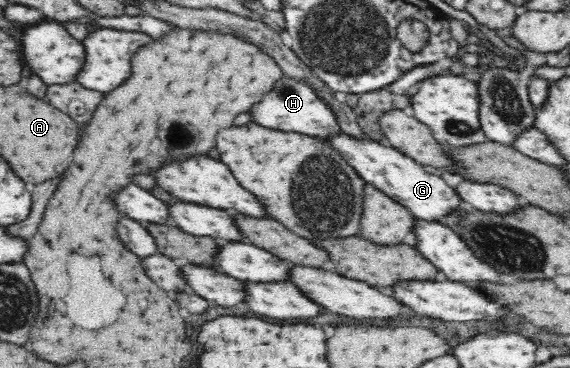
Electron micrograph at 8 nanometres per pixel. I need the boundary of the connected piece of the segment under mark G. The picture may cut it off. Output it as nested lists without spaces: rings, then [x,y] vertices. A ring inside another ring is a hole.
[[[336,134],[330,138],[330,141],[341,151],[346,161],[362,175],[362,179],[366,179],[367,183],[374,183],[378,189],[397,199],[408,207],[416,218],[422,221],[440,222],[446,216],[452,216],[460,210],[462,197],[458,191],[448,186],[438,171],[419,163],[401,150],[392,146],[382,146],[370,139],[354,140],[344,134]]]

